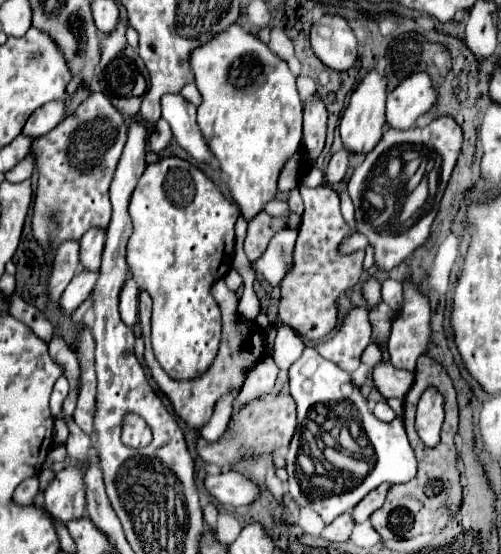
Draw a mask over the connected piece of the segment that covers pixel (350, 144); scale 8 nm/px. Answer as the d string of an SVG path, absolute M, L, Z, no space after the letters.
M370 71L356 87L356 91L350 97L350 103L342 115L340 121L340 137L342 137L342 145L348 153L356 155L356 157L364 157L368 155L376 143L382 139L382 127L386 123L384 113L386 113L386 79L378 73L378 71Z

